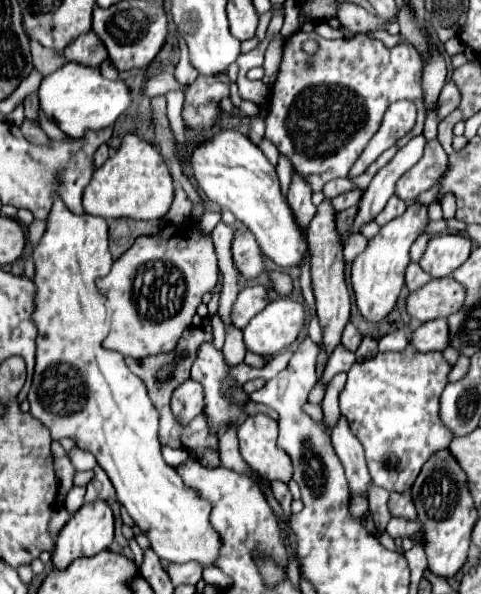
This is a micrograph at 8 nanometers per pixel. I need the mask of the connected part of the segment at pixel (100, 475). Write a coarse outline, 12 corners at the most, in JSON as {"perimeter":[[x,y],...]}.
{"perimeter":[[97,465],[85,503],[115,499],[107,473]]}

